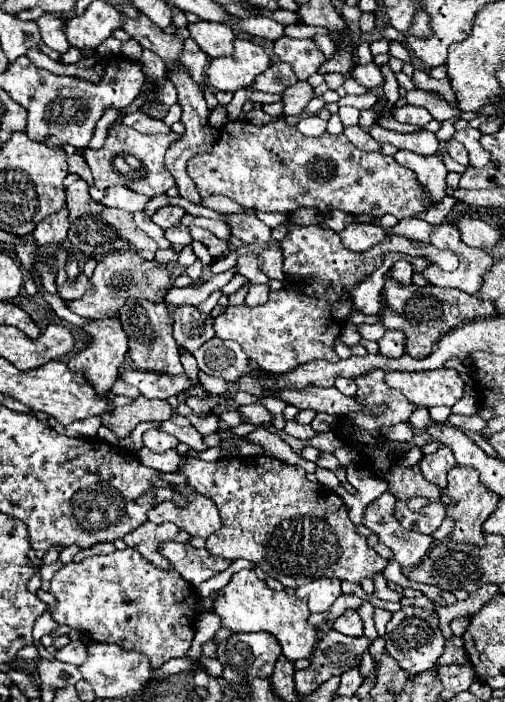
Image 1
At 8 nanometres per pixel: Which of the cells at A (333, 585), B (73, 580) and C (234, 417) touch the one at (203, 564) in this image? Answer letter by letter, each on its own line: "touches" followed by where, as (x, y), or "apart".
A: apart
B: touches (183, 577)
C: apart

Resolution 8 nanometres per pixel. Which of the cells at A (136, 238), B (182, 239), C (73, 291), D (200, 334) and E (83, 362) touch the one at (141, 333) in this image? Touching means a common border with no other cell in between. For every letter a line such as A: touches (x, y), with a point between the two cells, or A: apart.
A: apart
B: apart
C: apart
D: touches (172, 329)
E: touches (125, 334)

